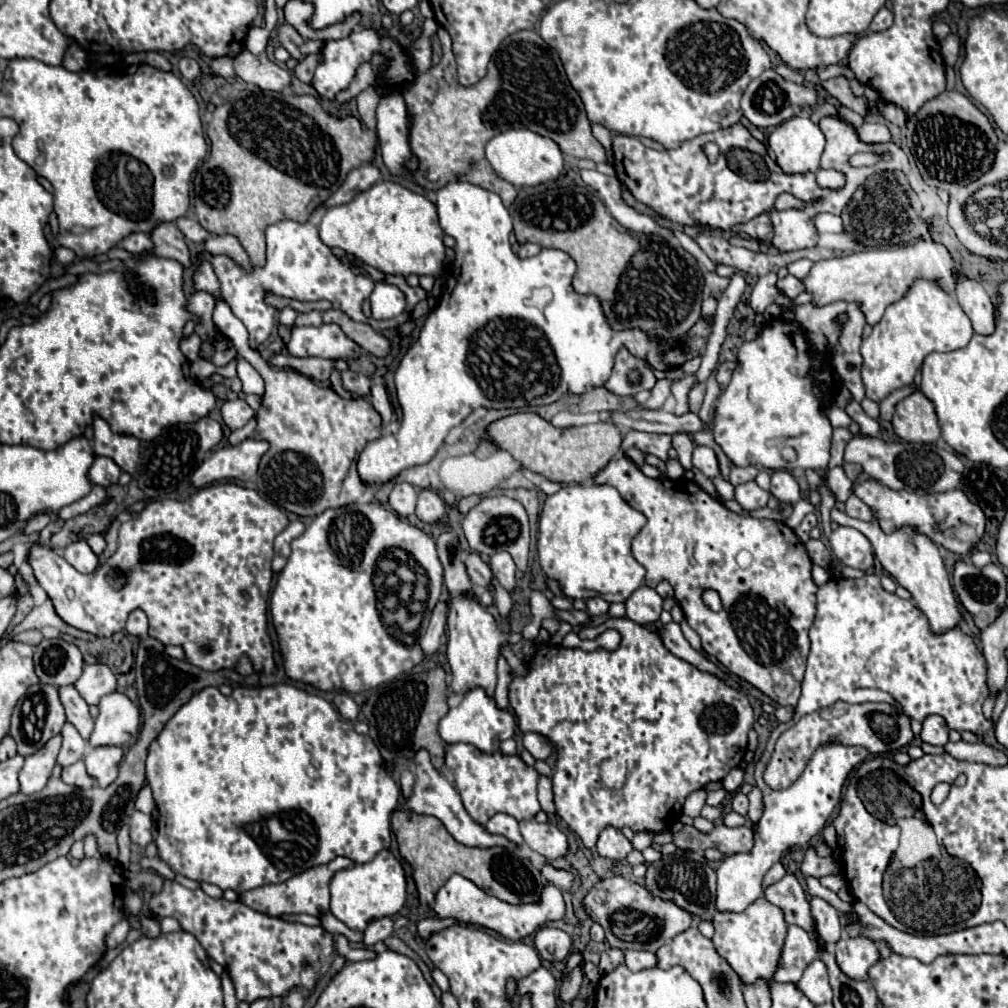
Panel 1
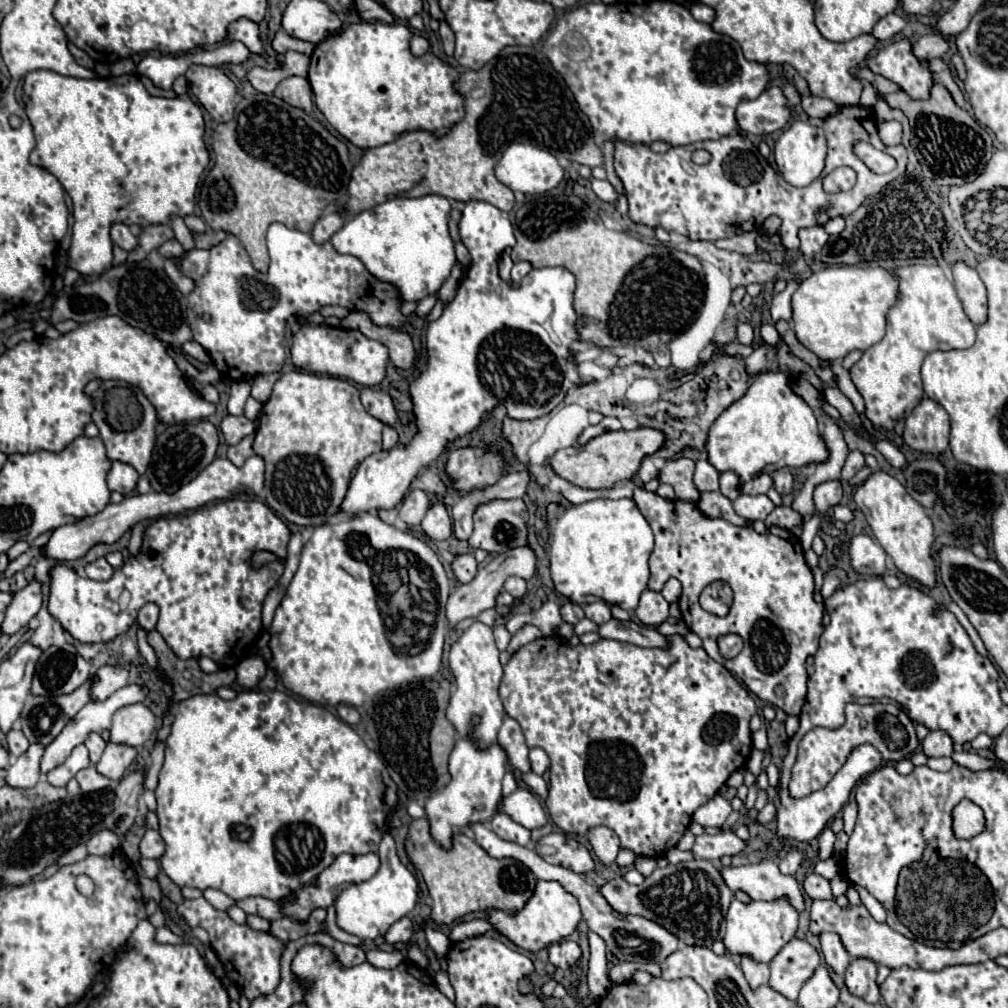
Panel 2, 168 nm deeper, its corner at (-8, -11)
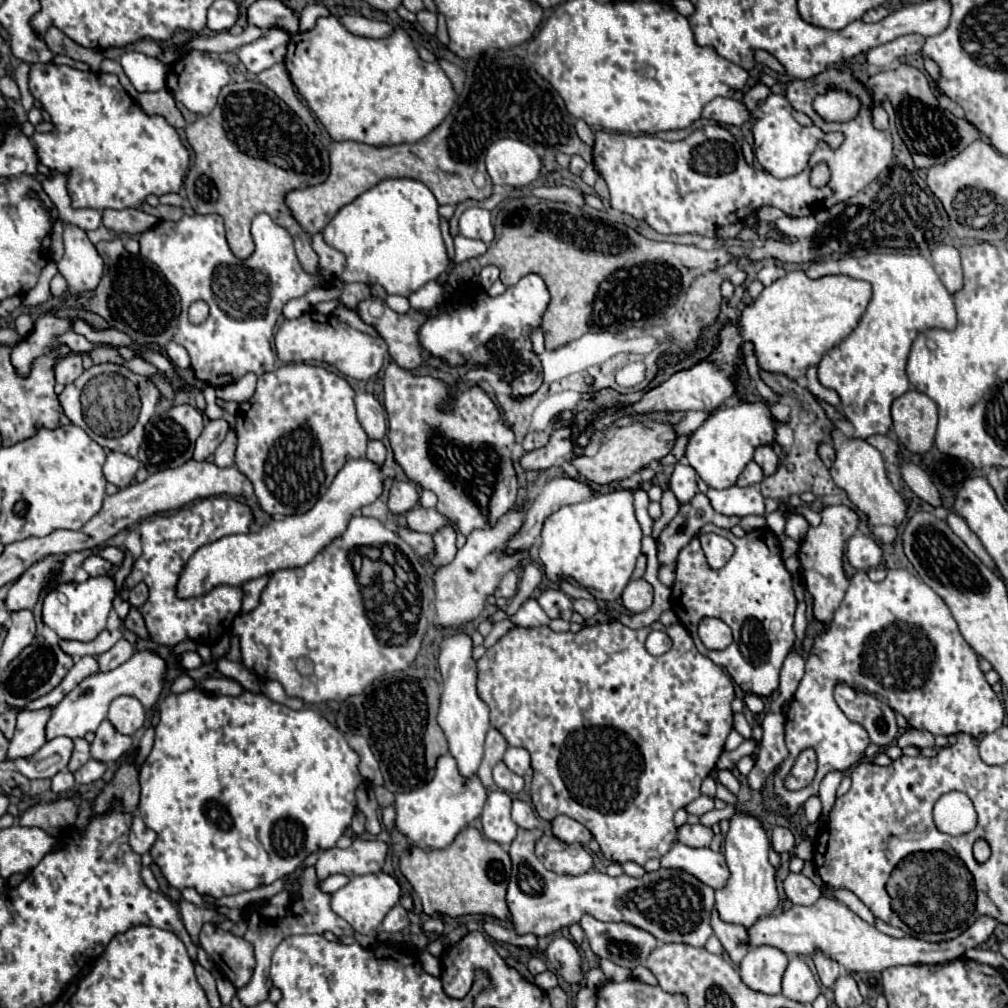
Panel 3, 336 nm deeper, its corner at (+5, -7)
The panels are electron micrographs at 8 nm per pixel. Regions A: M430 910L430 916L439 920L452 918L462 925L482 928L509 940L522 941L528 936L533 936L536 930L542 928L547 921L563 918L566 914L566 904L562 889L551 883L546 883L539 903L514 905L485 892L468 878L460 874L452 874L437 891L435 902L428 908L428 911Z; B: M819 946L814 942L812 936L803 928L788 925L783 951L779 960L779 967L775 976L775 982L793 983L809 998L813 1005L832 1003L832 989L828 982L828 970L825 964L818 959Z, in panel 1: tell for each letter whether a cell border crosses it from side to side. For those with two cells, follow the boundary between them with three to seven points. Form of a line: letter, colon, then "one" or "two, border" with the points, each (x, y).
A: one
B: two, border (817, 959), (813, 959), (806, 966), (796, 983)

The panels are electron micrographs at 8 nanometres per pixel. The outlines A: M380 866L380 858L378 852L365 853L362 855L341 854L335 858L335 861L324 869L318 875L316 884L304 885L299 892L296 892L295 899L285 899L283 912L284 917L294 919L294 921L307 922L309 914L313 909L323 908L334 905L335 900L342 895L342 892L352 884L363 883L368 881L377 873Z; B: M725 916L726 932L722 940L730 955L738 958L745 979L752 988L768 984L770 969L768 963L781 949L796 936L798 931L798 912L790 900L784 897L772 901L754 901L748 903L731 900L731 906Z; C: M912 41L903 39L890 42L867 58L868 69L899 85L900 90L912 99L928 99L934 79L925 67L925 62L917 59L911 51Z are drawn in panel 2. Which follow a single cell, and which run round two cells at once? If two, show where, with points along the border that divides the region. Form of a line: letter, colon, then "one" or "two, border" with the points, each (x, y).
A: one
B: two, border (737, 957), (742, 953), (746, 953), (753, 959), (767, 964)
C: one

